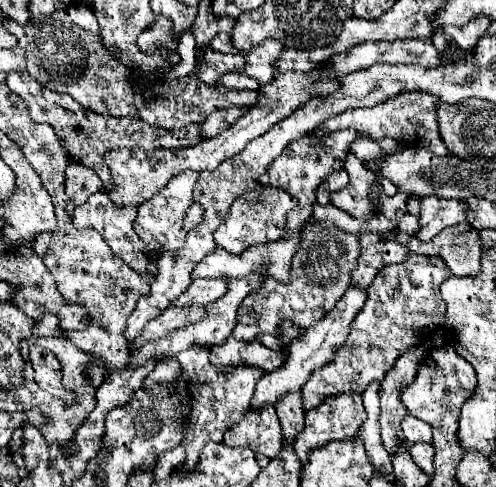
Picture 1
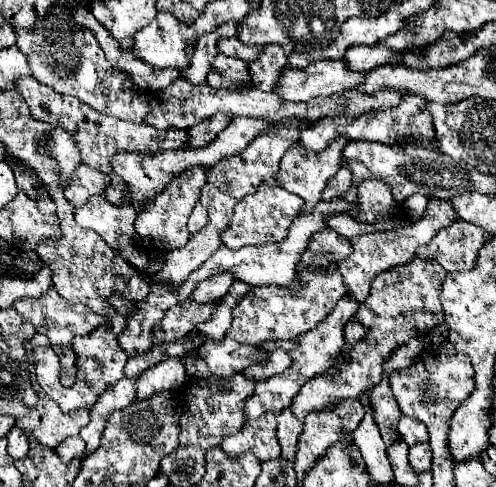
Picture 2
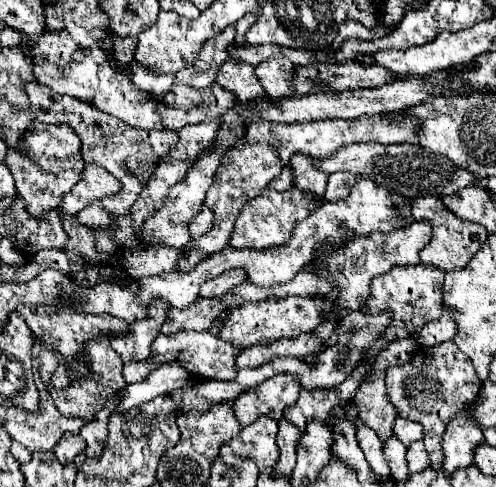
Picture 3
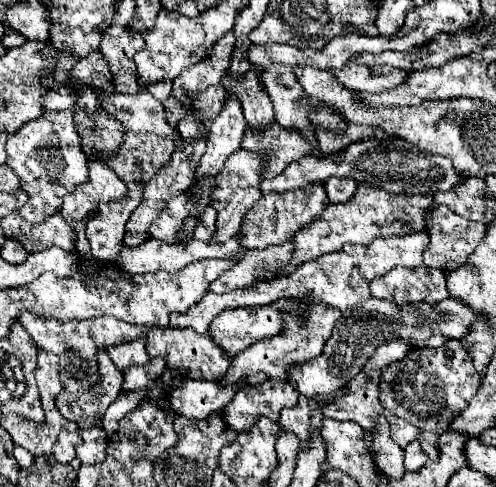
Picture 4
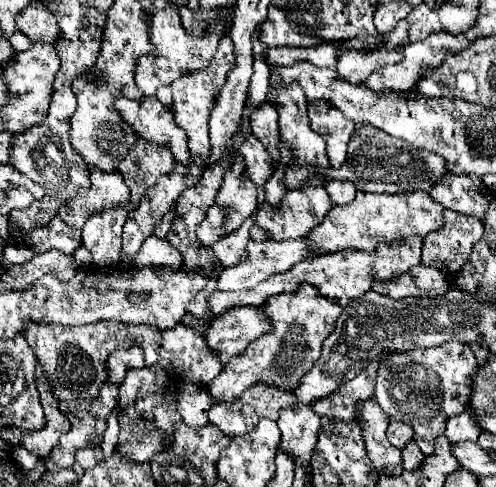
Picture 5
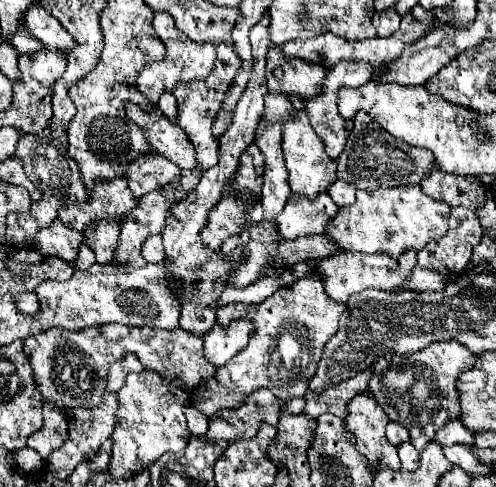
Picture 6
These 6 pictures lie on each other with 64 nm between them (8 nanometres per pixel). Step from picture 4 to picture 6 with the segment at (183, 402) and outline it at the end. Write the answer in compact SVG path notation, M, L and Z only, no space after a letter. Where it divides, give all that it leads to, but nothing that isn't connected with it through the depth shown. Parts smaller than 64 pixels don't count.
M186 406L184 408L186 420L188 420L188 430L192 436L204 436L206 428L208 428L208 420L204 414L200 414L194 406Z

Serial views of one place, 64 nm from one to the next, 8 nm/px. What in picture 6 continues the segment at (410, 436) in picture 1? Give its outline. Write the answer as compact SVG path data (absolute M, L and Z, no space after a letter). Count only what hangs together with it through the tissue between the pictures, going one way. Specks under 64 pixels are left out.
M390 422L388 428L386 428L386 438L390 440L390 444L398 446L398 444L406 442L410 436L408 436L408 430L406 430L404 426L400 426L400 424L396 424L396 422Z

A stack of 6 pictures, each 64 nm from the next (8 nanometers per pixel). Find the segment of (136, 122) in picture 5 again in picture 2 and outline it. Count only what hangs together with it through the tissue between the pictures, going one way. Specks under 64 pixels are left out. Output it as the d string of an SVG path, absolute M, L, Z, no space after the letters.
M40 18L34 32L16 30L16 38L16 46L28 58L30 70L40 84L50 86L54 92L80 98L104 116L146 122L148 94L142 88L138 88L126 72L108 64L98 40L90 30L72 32L68 22L64 20Z

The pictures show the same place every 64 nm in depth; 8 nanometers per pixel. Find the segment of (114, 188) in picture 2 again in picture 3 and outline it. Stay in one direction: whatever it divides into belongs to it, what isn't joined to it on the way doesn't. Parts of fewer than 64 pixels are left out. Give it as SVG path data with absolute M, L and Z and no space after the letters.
M26 84L26 94L30 96L30 104L32 104L30 110L32 110L36 120L42 120L46 124L68 124L68 126L72 126L74 132L82 140L82 158L86 162L94 162L94 164L104 166L110 174L114 174L122 182L122 190L118 194L106 196L102 200L104 208L112 216L112 224L108 228L92 228L92 234L96 236L98 252L114 256L118 252L116 242L114 242L116 222L120 220L120 216L130 214L132 204L138 200L138 196L144 188L140 184L140 180L136 180L136 176L128 176L128 172L124 172L124 160L128 160L128 156L132 156L134 150L136 152L152 150L152 154L156 154L156 156L166 156L170 152L170 148L178 142L178 134L176 132L140 132L140 130L132 130L122 120L116 120L114 116L108 116L108 114L100 112L98 108L92 108L92 104L84 104L82 100L76 100L72 96L60 96L60 94L52 92L50 88L44 88L40 84Z

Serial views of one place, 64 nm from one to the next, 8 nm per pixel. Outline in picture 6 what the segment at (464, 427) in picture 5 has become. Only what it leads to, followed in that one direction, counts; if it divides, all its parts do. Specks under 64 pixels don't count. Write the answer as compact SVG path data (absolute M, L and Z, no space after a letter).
M450 420L440 432L436 432L434 440L440 446L454 446L454 444L472 444L474 442L474 432L464 428L460 420Z

